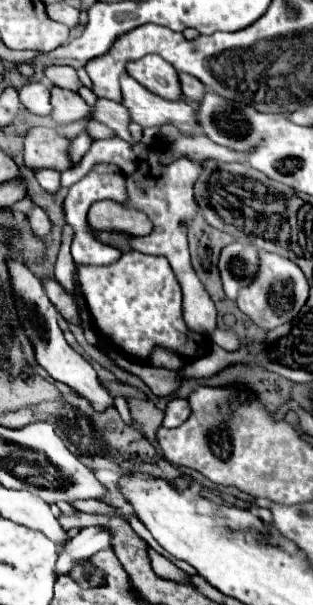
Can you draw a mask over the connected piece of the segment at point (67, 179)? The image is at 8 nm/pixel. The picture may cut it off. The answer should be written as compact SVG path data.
M120 136L96 140L92 148L86 152L86 156L80 160L80 164L62 172L62 186L70 188L72 184L76 184L80 178L84 178L92 170L94 164L114 164L124 174L132 174L136 170L138 158L132 152L130 144L124 142Z

